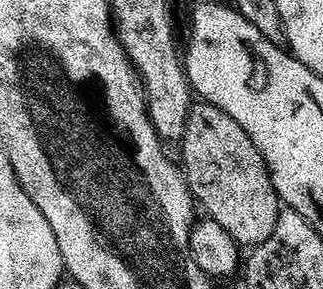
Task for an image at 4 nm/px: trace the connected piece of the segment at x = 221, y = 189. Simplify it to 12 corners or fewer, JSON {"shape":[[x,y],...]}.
{"shape":[[216,106],[187,114],[180,167],[239,246],[280,201],[261,150]]}

